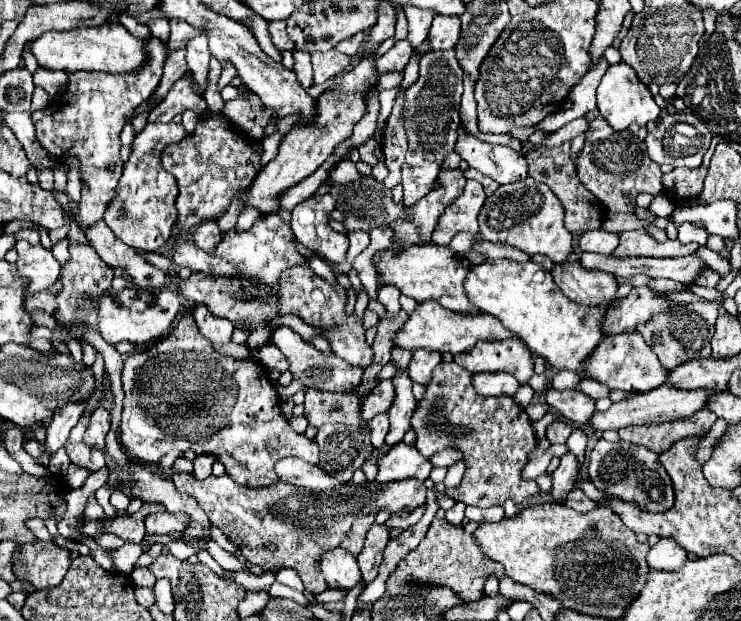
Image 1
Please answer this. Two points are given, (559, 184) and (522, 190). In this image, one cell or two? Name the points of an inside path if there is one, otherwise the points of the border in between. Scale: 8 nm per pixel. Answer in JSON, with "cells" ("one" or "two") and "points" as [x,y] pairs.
{"cells":"two","points":[[529,175],[536,182],[543,182],[546,186],[549,186],[550,190],[558,197],[558,200],[560,200],[564,207],[564,226],[573,233]]}

